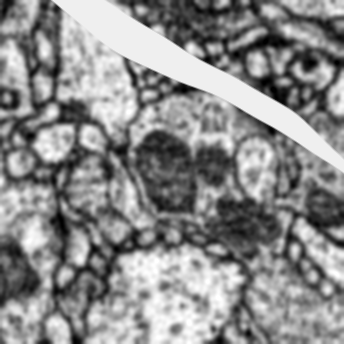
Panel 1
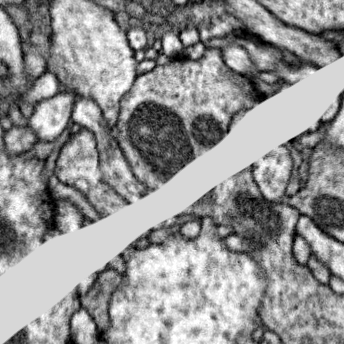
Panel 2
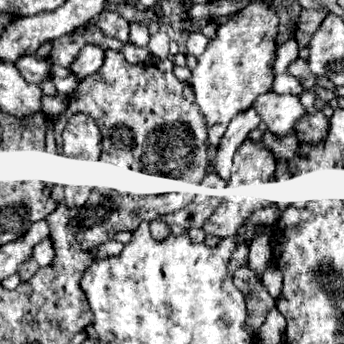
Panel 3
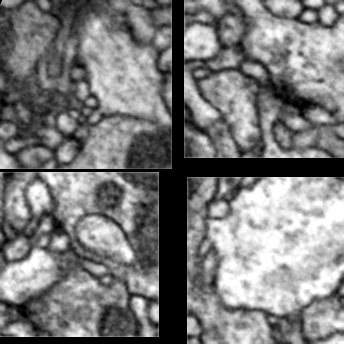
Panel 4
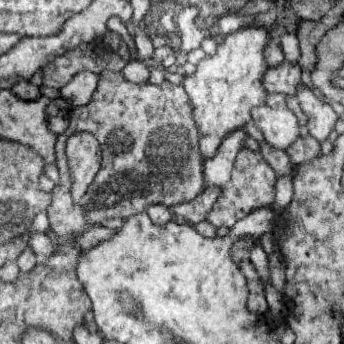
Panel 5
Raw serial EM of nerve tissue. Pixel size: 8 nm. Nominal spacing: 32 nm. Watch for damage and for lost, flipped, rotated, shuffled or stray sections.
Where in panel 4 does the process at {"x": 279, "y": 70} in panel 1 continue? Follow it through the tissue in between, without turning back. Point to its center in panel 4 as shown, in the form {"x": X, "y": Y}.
{"x": 17, "y": 214}

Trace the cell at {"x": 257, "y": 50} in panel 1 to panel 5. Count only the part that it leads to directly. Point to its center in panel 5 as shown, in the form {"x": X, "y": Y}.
{"x": 79, "y": 92}

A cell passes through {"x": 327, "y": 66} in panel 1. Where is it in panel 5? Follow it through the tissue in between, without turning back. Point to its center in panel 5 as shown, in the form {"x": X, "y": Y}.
{"x": 23, "y": 90}

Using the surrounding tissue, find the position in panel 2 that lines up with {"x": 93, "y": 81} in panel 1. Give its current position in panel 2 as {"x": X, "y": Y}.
{"x": 89, "y": 53}

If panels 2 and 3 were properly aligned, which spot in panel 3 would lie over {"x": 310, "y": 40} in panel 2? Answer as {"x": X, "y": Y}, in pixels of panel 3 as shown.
{"x": 31, "y": 23}

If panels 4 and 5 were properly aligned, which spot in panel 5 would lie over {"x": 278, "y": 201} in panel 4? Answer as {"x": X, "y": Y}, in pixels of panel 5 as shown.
{"x": 195, "y": 264}

